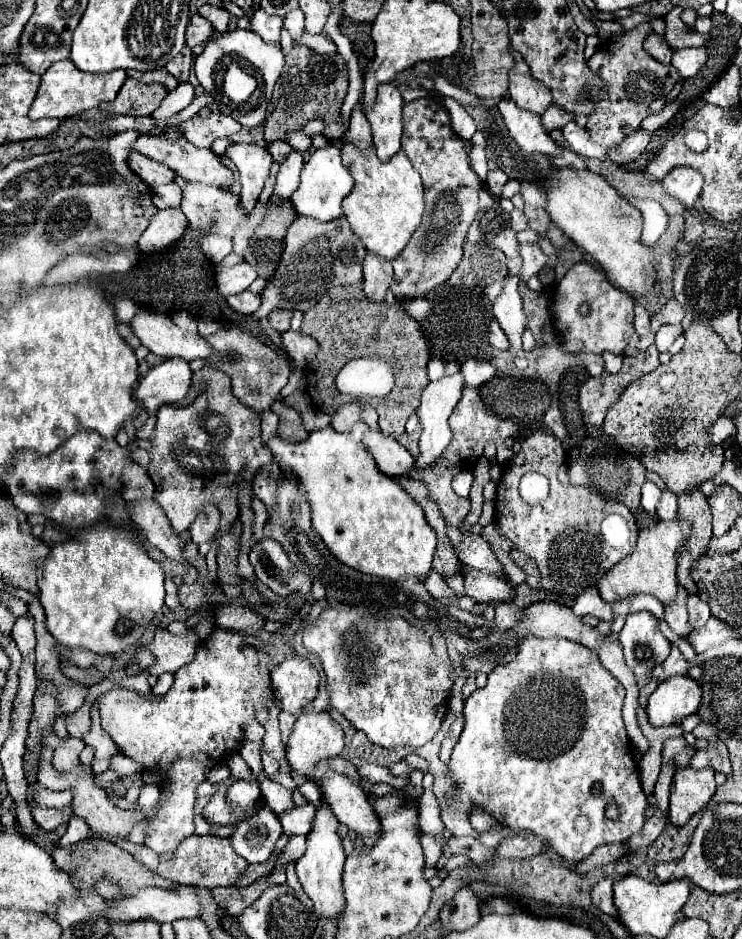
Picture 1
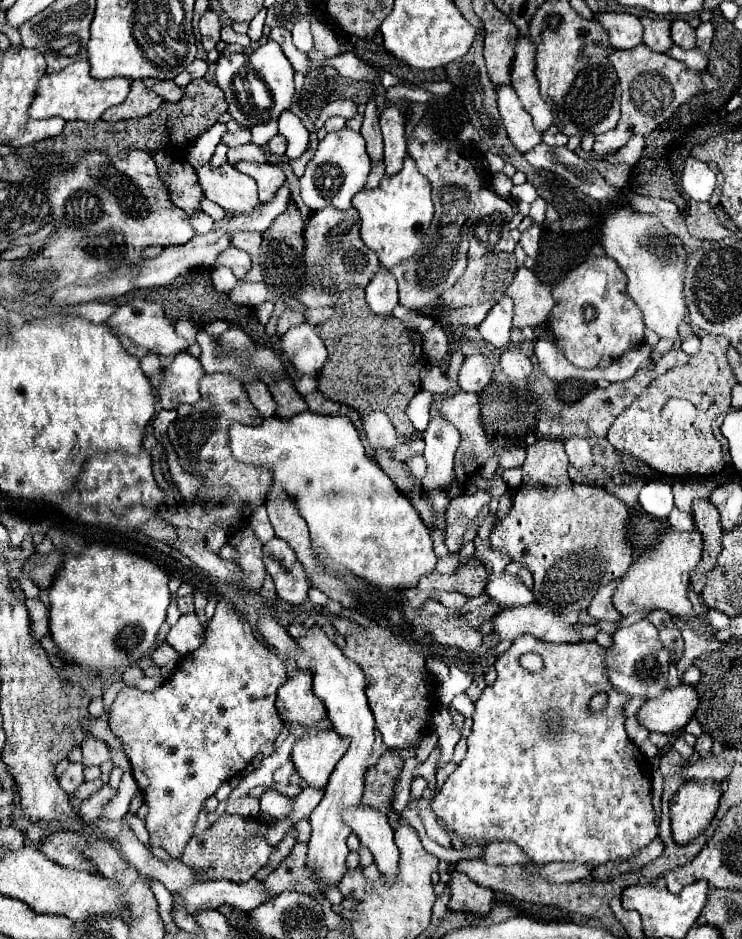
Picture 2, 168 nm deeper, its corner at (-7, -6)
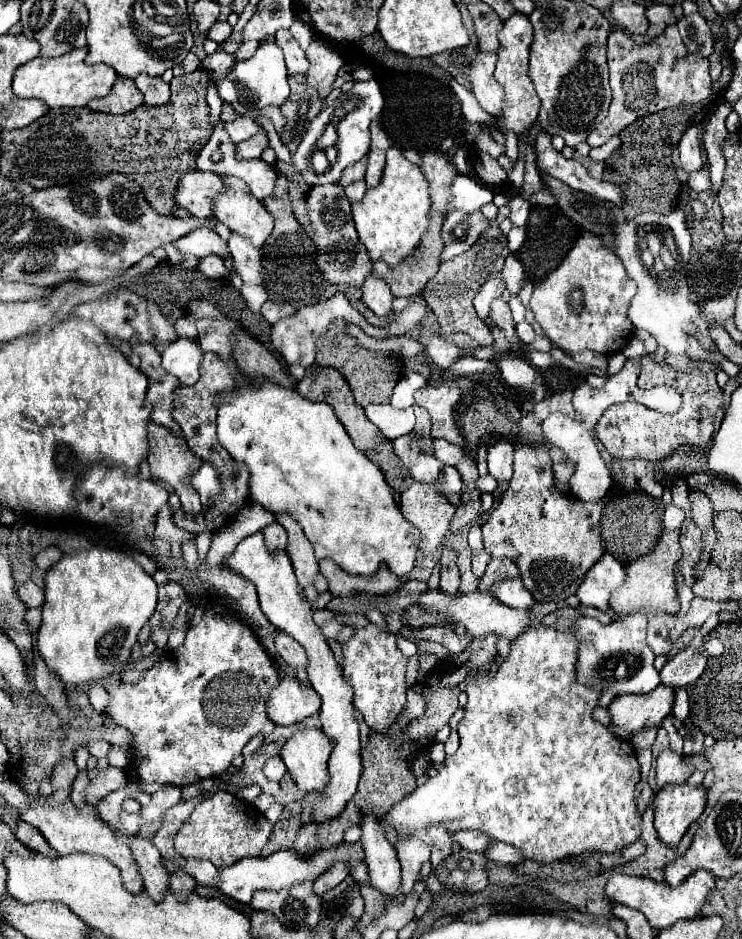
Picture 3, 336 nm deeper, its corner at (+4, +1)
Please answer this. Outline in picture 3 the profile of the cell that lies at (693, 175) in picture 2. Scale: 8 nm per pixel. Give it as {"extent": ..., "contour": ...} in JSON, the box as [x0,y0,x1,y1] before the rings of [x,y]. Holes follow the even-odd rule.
{"extent":[679,125,703,173],"contour":[[[691,125],[679,143],[681,165],[687,173],[699,171],[703,167],[701,147],[703,147],[703,125]]]}

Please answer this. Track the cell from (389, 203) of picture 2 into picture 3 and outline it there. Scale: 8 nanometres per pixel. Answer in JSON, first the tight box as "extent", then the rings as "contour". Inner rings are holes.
{"extent":[351,147,429,267],"contour":[[[391,147],[387,151],[381,183],[373,189],[367,189],[365,197],[359,203],[353,203],[351,209],[359,241],[369,251],[371,261],[381,259],[387,265],[395,267],[399,261],[413,253],[429,227],[429,183],[417,165],[407,161],[397,147]]]}

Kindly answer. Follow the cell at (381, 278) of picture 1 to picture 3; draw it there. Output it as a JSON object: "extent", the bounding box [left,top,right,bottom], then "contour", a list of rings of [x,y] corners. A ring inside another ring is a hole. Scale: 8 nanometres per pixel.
{"extent":[363,275,393,317],"contour":[[[375,275],[367,277],[363,283],[363,303],[373,309],[375,315],[385,317],[391,313],[391,303],[393,303],[393,295],[387,287],[387,283]]]}

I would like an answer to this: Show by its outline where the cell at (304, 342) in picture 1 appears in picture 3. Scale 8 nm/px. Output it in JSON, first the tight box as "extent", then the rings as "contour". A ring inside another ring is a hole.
{"extent":[271,305,331,367],"contour":[[[309,305],[295,315],[279,319],[271,327],[273,349],[291,365],[301,363],[311,367],[315,361],[315,343],[331,321],[331,311],[323,305]]]}

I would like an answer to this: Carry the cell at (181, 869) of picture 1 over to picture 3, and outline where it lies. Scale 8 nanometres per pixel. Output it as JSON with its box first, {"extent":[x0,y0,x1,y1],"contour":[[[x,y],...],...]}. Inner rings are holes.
{"extent":[175,791,273,869],"contour":[[[217,791],[203,799],[183,823],[175,837],[175,851],[183,857],[209,859],[215,867],[223,869],[241,857],[257,857],[273,831],[273,823],[257,811],[251,803],[237,799],[227,791]]]}

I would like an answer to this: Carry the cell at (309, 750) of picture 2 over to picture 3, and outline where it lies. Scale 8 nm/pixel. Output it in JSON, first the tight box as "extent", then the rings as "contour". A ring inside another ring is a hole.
{"extent":[281,729,333,793],"contour":[[[299,729],[281,749],[281,759],[287,765],[297,787],[305,793],[325,789],[329,781],[327,759],[333,751],[333,741],[321,729]]]}

